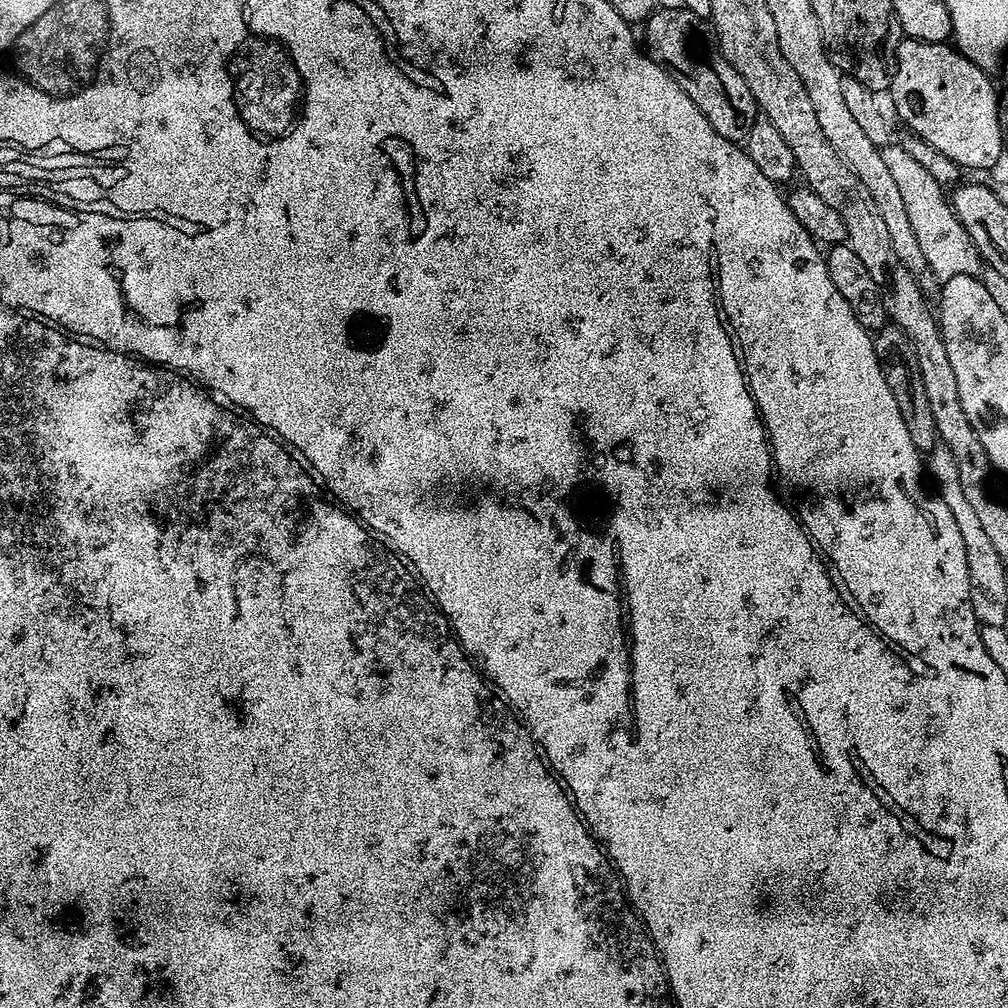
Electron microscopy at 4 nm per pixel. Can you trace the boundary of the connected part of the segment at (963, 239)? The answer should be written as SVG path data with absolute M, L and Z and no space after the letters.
M898 142L883 145L880 153L890 174L893 175L894 182L898 185L898 190L901 191L902 202L905 203L910 226L914 229L922 254L925 255L928 272L931 276L938 279L938 282L943 282L957 277L958 274L979 275L982 270L980 253L973 246L965 227L962 226L951 208L943 186L936 182L935 178Z

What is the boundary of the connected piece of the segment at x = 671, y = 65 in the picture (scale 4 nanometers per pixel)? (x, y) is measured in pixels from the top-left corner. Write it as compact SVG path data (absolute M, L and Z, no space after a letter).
M660 6L643 21L642 28L642 44L648 56L662 66L682 90L686 90L690 102L702 110L706 122L710 122L722 138L733 142L747 141L750 126L754 126L758 115L756 99L750 94L750 86L746 86L746 78L742 78L742 74L738 74L720 53L716 29L711 23L698 18L698 14L690 14L690 10L682 6Z

